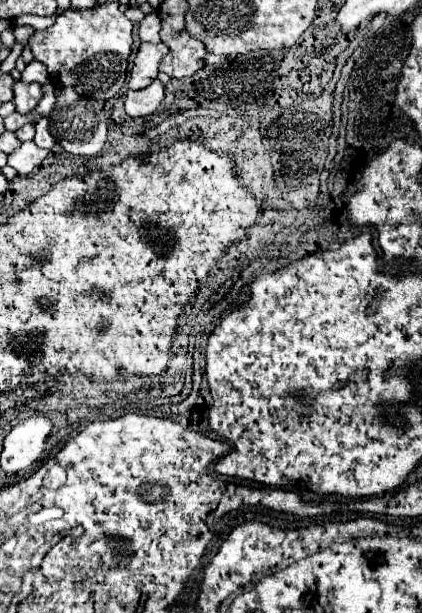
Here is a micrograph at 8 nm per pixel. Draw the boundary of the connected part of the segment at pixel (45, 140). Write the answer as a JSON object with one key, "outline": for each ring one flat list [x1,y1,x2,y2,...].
{"outline":[[40,118,36,122,36,136,34,136,34,142,40,146,40,148,52,148,54,146,54,136,50,134,50,118]]}

